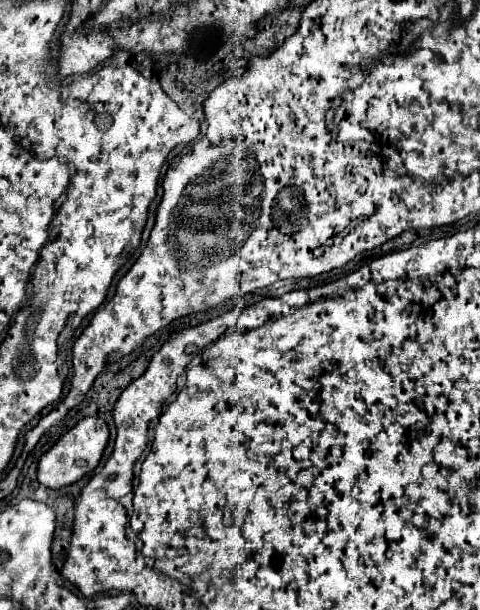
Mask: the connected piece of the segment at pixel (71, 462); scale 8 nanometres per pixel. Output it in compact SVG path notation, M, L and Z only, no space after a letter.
M83 418L49 452L41 456L37 480L51 490L57 490L57 488L63 488L63 486L69 486L81 480L85 474L91 474L97 468L107 442L109 442L109 428L105 420L103 418Z

